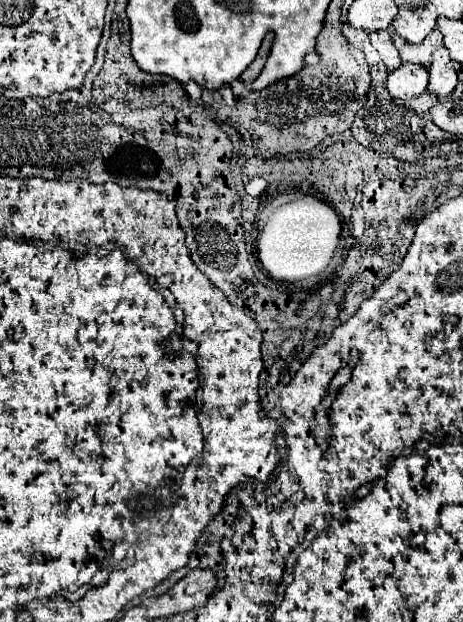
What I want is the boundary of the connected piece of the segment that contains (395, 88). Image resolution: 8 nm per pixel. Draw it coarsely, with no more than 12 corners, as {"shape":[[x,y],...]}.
{"shape":[[404,63],[388,75],[396,99],[412,99],[426,91],[428,71]]}

